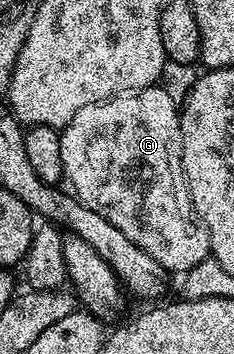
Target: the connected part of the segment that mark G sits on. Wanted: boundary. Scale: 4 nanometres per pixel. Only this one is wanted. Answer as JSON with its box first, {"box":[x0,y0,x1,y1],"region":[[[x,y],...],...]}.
{"box":[61,85,211,273],"region":[[[156,85],[146,87],[140,91],[124,91],[123,94],[113,95],[110,99],[104,99],[101,103],[85,105],[85,109],[76,113],[73,121],[69,121],[61,131],[63,173],[66,182],[68,184],[72,183],[70,186],[77,198],[89,209],[101,213],[101,217],[105,217],[105,221],[117,225],[117,229],[121,229],[121,233],[125,233],[125,237],[129,237],[129,241],[133,241],[138,247],[145,249],[145,253],[149,253],[149,257],[153,257],[153,261],[160,263],[168,273],[175,273],[175,271],[186,273],[191,267],[205,261],[211,255],[211,238],[207,228],[199,222],[199,216],[195,214],[195,207],[191,204],[191,194],[187,191],[187,179],[183,176],[183,134],[179,128],[180,114],[180,108],[172,97],[169,97],[165,87]]]}

